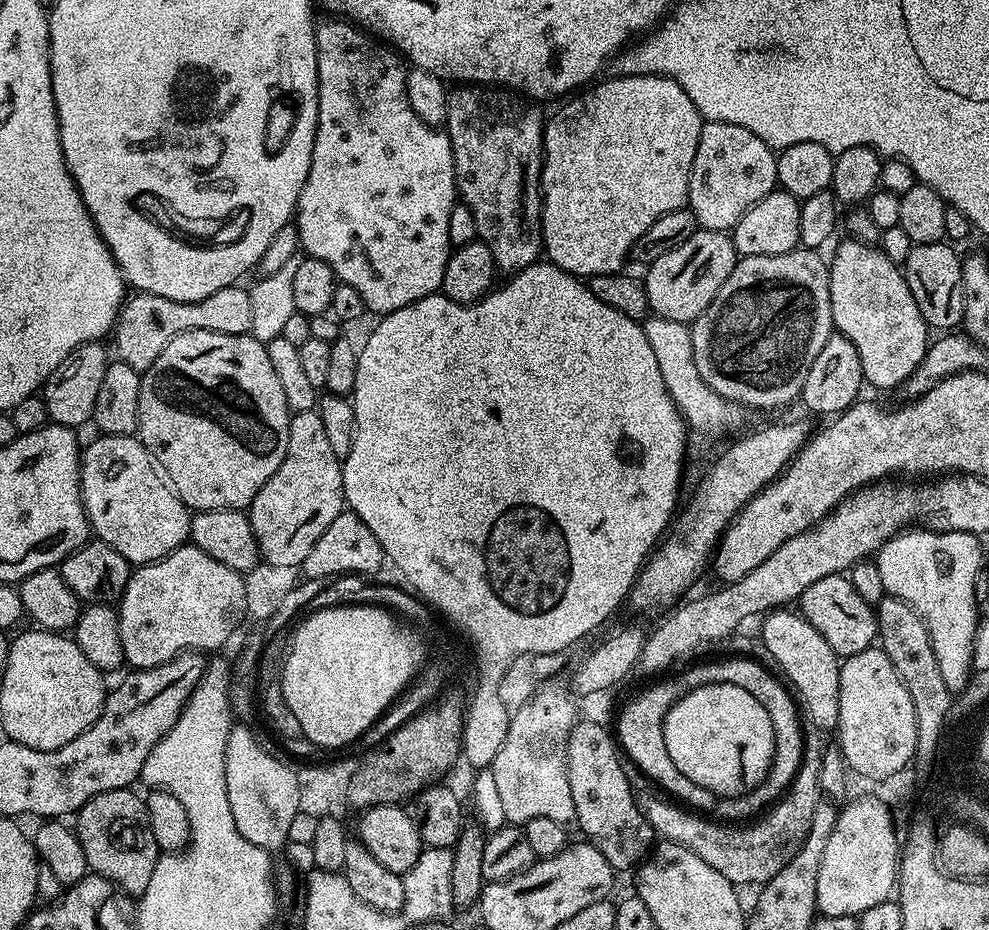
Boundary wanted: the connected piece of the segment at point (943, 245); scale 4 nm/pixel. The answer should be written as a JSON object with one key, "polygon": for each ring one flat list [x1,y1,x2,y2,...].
{"polygon":[[948,242,913,244,902,265,906,286,910,286,910,294,914,294,914,302,918,302,918,310,922,310,922,318,932,330,956,330,964,323,966,294,962,290,962,256,951,247,955,248]]}

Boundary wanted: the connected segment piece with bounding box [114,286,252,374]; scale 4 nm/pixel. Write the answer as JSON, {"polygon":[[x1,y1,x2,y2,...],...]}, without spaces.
{"polygon":[[244,286,223,288,218,290,218,294,210,294,210,298,198,302,170,302,170,298,162,298,158,294,149,292,136,292,129,295,125,299,114,325,115,355,122,362,126,362,126,366,143,374,154,362,154,358,158,358,158,354,162,354,165,346,183,332,201,328,239,336,251,333,249,289,240,287]]}

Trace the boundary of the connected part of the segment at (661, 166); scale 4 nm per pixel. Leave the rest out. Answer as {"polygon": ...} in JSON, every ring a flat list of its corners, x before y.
{"polygon":[[668,76,613,77,573,95,564,102,569,104,547,117,544,125,544,165,540,171,542,252,551,264,577,278,619,273,638,238,658,218,687,205,690,170,705,125,690,94,676,80]]}

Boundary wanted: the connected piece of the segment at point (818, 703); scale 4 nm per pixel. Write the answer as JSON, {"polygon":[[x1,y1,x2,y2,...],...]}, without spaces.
{"polygon":[[772,610,763,620,764,625,758,629,758,635,764,640,771,659,776,660,775,667,783,673,791,691,798,697,803,714,810,715,811,721,823,730,835,729,840,723,841,657,830,650,830,642,826,642,826,638,822,638,822,634,818,634,818,630,814,630,799,611]]}

